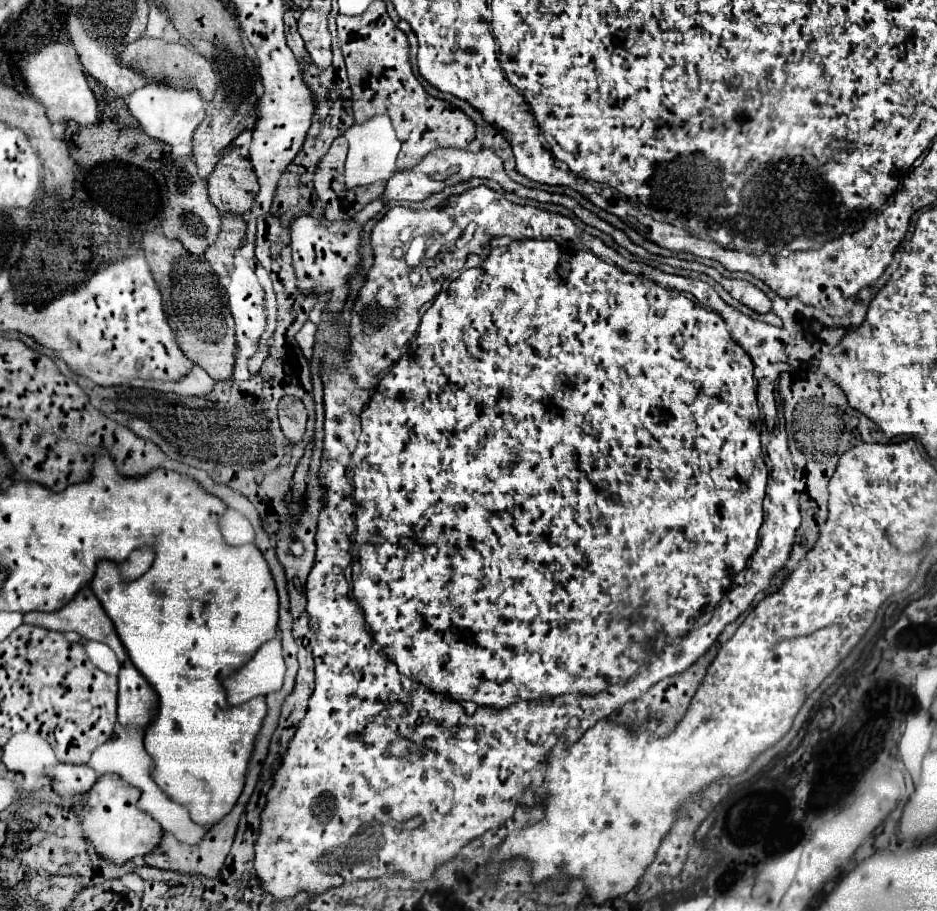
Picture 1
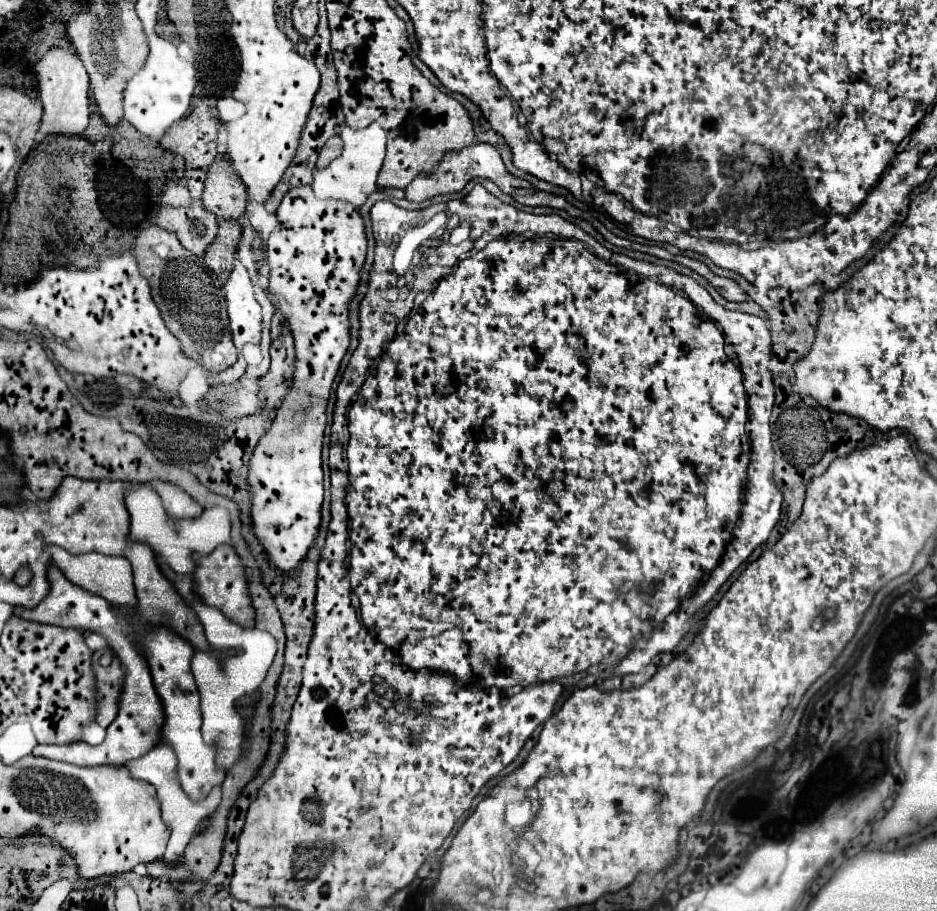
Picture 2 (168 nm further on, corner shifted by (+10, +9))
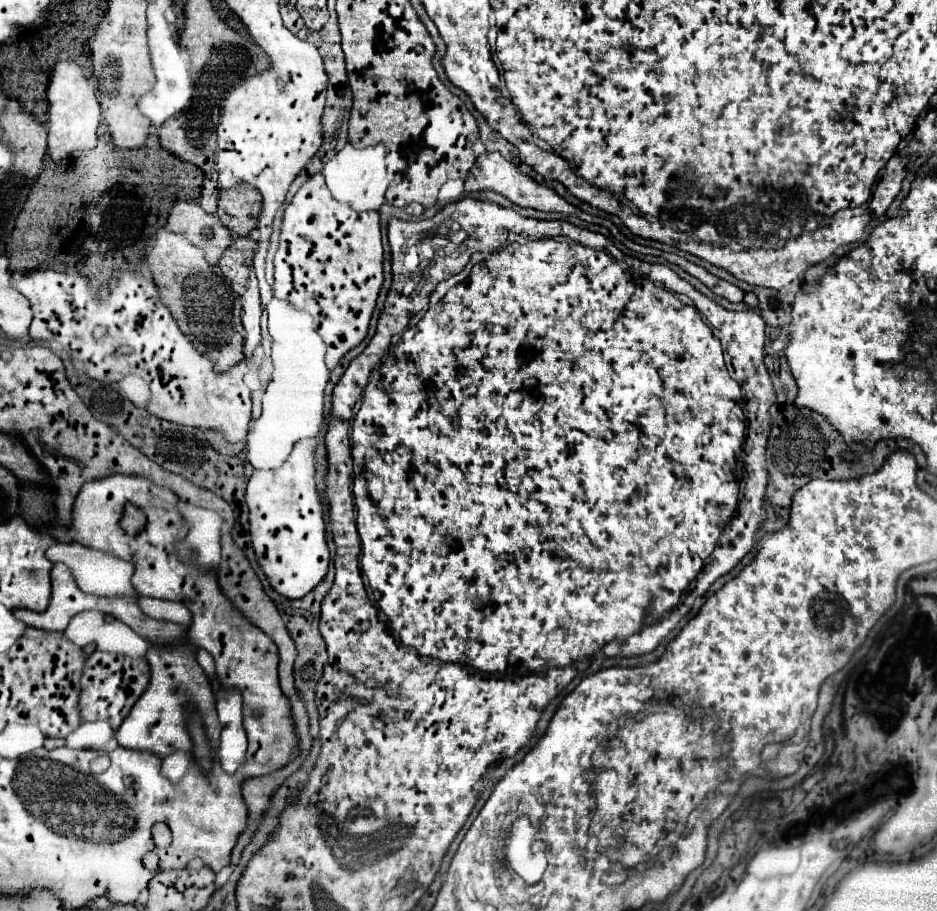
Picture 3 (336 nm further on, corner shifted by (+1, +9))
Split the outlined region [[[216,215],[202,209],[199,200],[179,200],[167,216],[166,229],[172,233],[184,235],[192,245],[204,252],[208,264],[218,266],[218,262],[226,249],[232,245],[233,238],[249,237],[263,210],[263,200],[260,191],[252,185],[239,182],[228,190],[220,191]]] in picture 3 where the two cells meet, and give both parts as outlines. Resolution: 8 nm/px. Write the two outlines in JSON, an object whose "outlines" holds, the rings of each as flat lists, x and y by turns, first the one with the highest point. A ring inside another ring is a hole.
{"outlines":[[[239,182,228,190,220,191,220,199,218,199,218,208,216,215,218,219,231,231,233,238,249,237,263,210,263,200,260,191,252,185]],[[199,200,177,201,167,222,166,229,187,237,192,245,204,252,211,266,218,266,222,254,232,245,231,231,217,215,204,211]]]}

